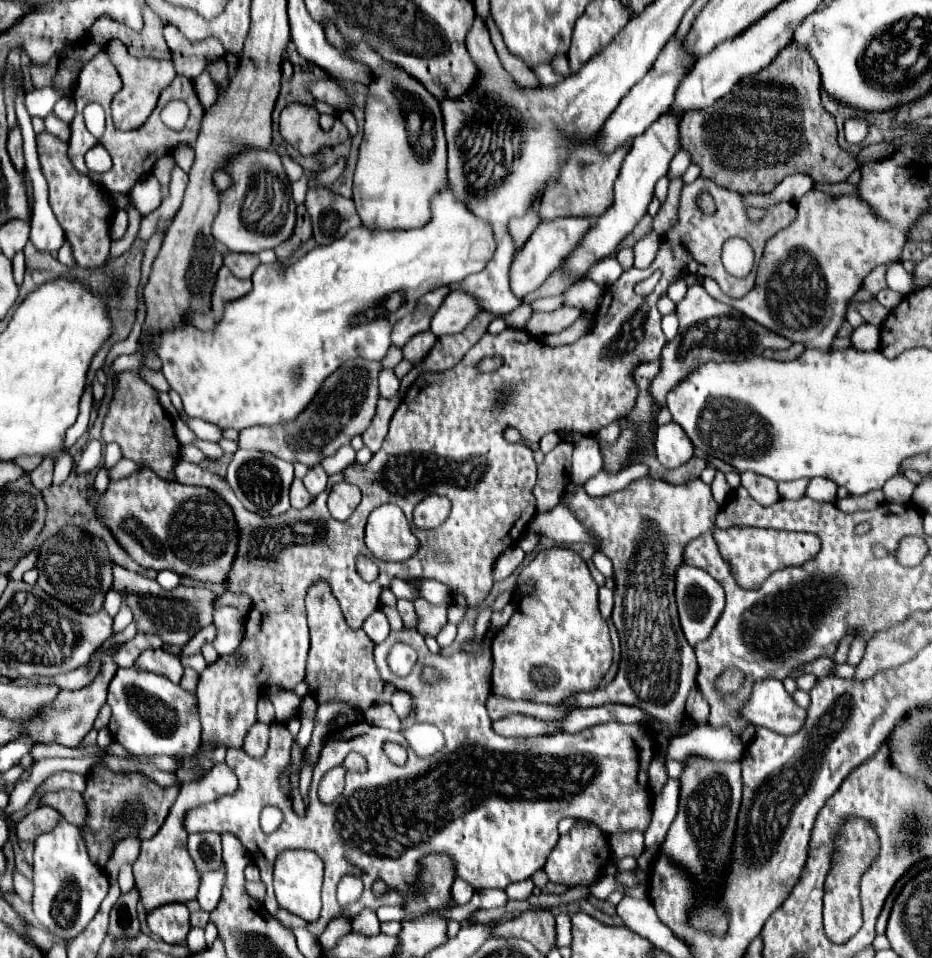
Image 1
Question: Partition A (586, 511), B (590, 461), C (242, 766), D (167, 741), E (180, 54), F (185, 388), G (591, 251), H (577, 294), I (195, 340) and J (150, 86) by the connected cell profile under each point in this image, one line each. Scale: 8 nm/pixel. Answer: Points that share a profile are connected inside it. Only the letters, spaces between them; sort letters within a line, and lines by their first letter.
A
B
C
D
E
F I
G
H
J

